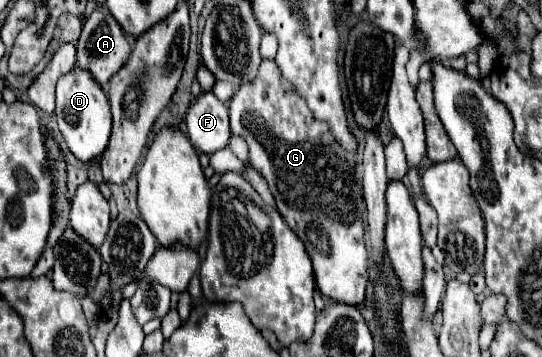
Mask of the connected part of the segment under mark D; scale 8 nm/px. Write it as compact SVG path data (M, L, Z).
M73 67L65 77L61 77L61 81L57 83L55 115L59 121L59 129L67 141L67 147L77 159L91 161L105 151L111 133L111 109L103 87L93 81L89 71Z

